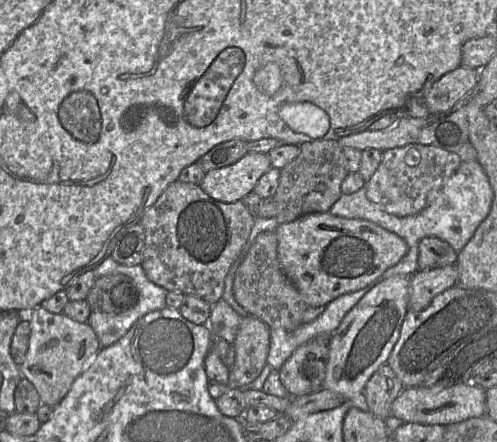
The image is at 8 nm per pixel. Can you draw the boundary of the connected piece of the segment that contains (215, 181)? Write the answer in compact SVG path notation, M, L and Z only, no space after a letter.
M248 152L233 164L206 172L199 186L218 201L235 202L252 192L271 167L268 154Z

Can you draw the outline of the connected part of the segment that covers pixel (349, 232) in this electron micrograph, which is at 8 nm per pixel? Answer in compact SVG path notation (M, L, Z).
M312 213L278 224L278 260L308 307L325 307L337 297L365 288L408 252L407 243L395 233L362 219Z

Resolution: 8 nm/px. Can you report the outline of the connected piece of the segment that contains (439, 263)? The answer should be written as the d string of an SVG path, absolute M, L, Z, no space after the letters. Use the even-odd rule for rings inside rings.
M424 237L418 245L418 270L427 271L455 264L458 253L445 241Z

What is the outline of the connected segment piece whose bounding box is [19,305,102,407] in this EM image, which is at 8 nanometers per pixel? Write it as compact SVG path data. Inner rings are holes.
M40 305L24 318L29 321L31 333L26 358L19 365L22 377L34 385L42 404L55 407L102 347L87 322L75 321L64 313L51 313Z

